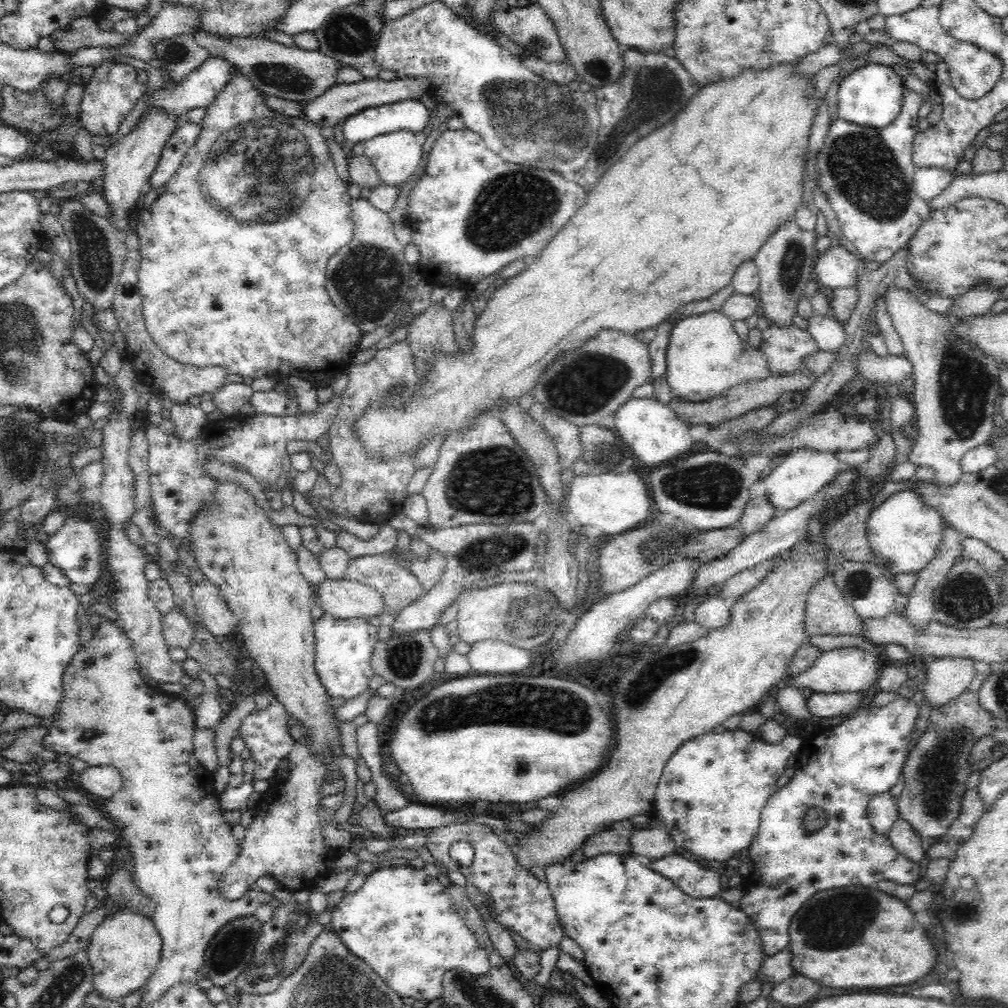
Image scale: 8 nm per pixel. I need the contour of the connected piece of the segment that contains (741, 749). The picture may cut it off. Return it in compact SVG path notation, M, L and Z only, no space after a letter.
M740 729L740 738L730 731L712 734L712 731L687 740L667 760L656 789L653 814L660 818L666 831L678 847L686 848L694 856L704 860L730 860L736 854L749 848L759 832L761 813L767 800L778 790L776 780L784 773L790 756L800 750L804 737L792 738L787 734L779 743L768 744L756 740Z

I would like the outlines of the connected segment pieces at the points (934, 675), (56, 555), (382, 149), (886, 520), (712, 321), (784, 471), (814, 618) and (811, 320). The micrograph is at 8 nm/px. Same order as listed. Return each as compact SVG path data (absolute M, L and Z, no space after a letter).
M942 656L942 658L938 658L938 660L934 660L928 664L928 669L925 670L927 677L921 688L923 697L926 702L930 703L930 710L946 704L947 701L960 696L968 690L970 682L978 674L978 671L975 669L975 661L974 659L967 659L964 656Z
M70 516L57 532L50 535L44 544L47 562L60 569L70 582L74 584L92 585L100 576L102 564L102 538L100 524L96 520L88 520L84 516Z
M403 129L365 140L365 155L370 159L373 168L378 171L380 183L396 186L408 180L418 169L423 156L423 142L416 134Z
M913 490L891 494L880 505L872 508L867 520L866 534L873 556L884 560L884 566L892 576L916 575L937 554L942 538L942 520L939 512L927 506Z
M721 310L706 311L678 320L678 324L671 332L670 344L667 345L668 368L665 373L671 392L676 397L690 402L705 402L724 394L732 386L740 386L745 382L759 381L772 376L760 346L755 349L748 344L748 340L742 343L734 323Z
M802 448L790 452L788 456L784 456L778 468L774 468L774 471L763 480L768 503L774 507L775 511L780 512L796 508L803 501L820 492L826 483L837 476L841 468L842 464L839 463L838 458L828 451L820 452L815 449Z
M826 575L809 590L806 604L805 629L811 636L860 636L863 619L844 598L834 583L833 575Z
M814 313L806 316L807 332L814 338L820 351L838 351L846 339L843 328L830 313L825 315Z

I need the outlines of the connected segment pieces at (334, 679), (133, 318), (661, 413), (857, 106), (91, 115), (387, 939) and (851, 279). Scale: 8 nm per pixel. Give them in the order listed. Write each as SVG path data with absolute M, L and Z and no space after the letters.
M324 614L314 621L315 658L318 680L326 689L326 694L332 698L356 698L369 690L368 682L375 675L370 666L370 656L373 655L374 645L379 641L376 636L376 627L363 618L346 620L334 618Z
M139 250L128 252L124 270L116 284L112 308L118 319L119 329L126 336L128 341L128 361L133 366L133 372L137 381L144 383L148 388L162 388L166 397L174 403L187 403L193 396L203 393L214 393L226 383L227 373L221 367L199 368L192 365L179 364L178 361L170 359L162 352L158 345L151 339L147 332L146 322L143 319L143 304L138 292L139 278L137 277L140 268L142 255Z
M632 396L623 406L613 413L614 431L632 448L632 453L644 466L662 466L678 456L694 452L695 441L688 440L688 426L680 420L669 405L662 405L655 397L638 398Z
M879 63L865 64L841 81L837 92L836 112L840 118L862 127L889 127L900 112L904 85L904 80L892 67Z
M114 62L114 80L108 80L106 86L98 86L96 82L91 82L86 86L81 103L81 125L94 136L115 134L120 124L124 122L124 116L130 112L146 91L147 86L138 82L138 69L127 63Z
M403 864L370 874L360 890L340 899L331 913L331 928L339 934L351 955L367 962L402 997L410 996L429 1003L441 996L443 976L448 970L474 976L488 974L490 970L488 953L475 940L465 920L457 914L449 895L448 882L440 876L428 876L423 869Z
M834 244L820 253L815 264L813 278L819 286L832 290L856 287L863 270L860 261L850 251Z

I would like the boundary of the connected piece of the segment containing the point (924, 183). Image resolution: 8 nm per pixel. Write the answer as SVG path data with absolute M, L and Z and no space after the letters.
M938 167L917 169L913 176L914 190L920 198L929 202L946 191L956 176L956 173L947 174L947 171Z

